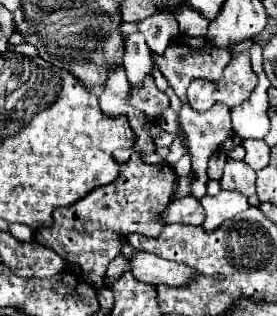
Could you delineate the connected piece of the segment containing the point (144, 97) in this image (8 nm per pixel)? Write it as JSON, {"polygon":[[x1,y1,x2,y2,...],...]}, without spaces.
{"polygon":[[147,75,143,79,143,87,131,87,127,105,141,109,149,117,151,123,157,123,161,113,169,109,169,97,157,89,153,75]]}

